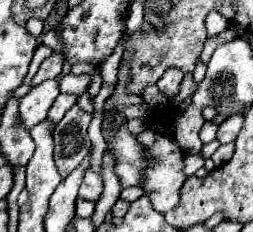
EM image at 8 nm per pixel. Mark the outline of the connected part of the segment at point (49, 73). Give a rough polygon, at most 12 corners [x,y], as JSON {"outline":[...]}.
{"outline":[[53,53],[41,63],[31,87],[55,79],[63,67],[61,55]]}

